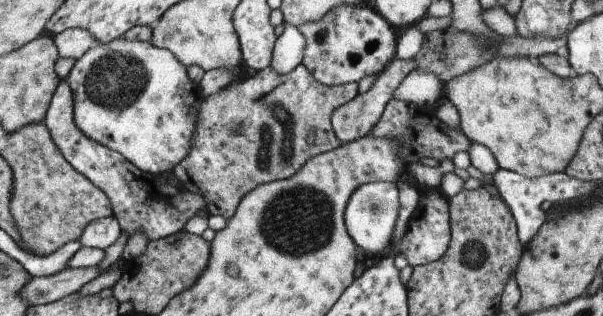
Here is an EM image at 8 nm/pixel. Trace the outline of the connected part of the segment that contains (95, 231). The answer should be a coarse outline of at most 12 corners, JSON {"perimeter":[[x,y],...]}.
{"perimeter":[[115,216],[89,222],[82,246],[107,249],[122,234]]}

